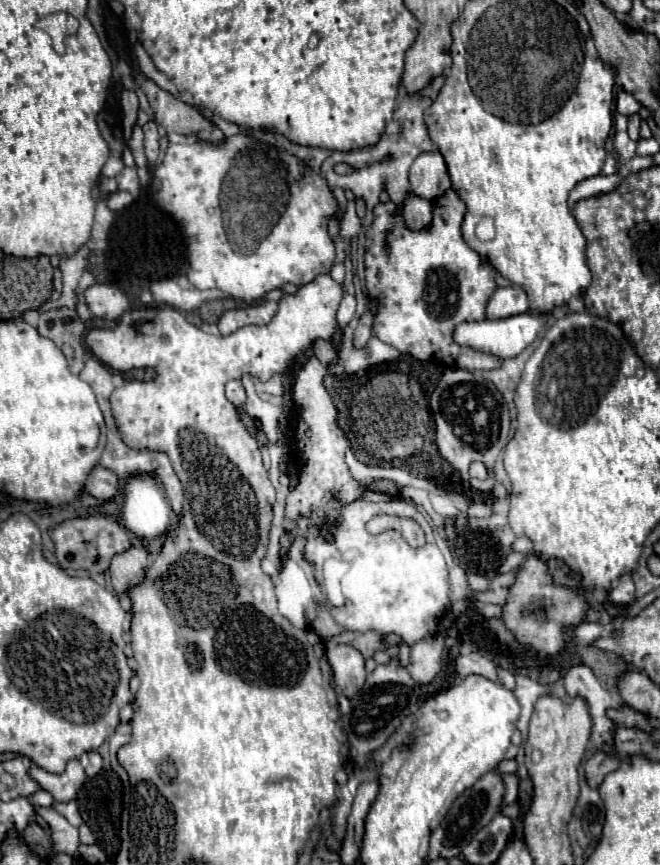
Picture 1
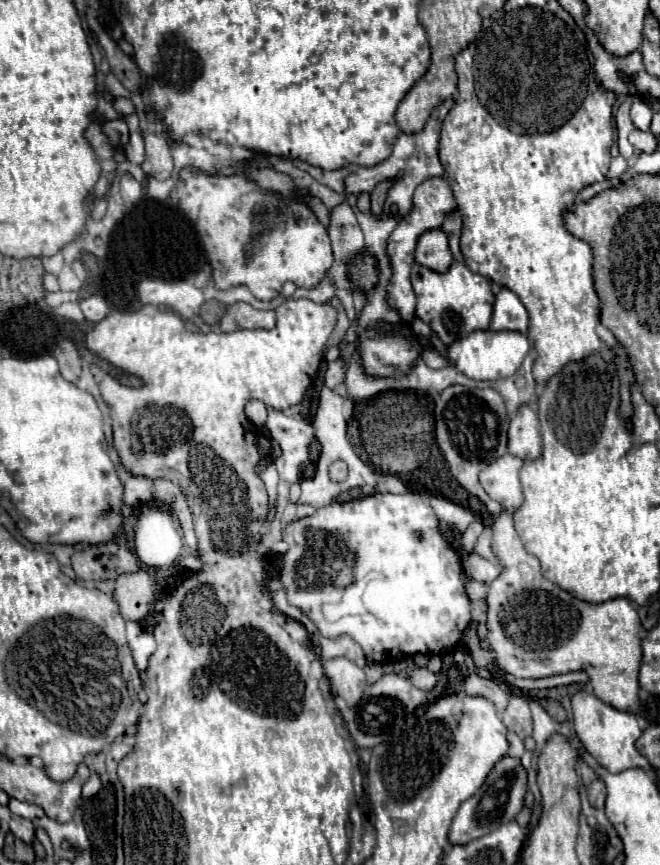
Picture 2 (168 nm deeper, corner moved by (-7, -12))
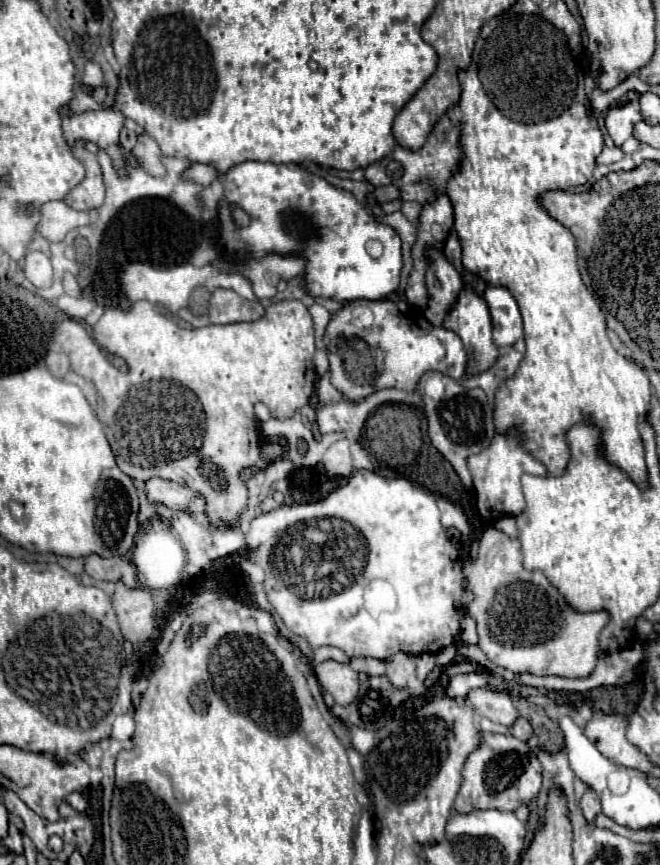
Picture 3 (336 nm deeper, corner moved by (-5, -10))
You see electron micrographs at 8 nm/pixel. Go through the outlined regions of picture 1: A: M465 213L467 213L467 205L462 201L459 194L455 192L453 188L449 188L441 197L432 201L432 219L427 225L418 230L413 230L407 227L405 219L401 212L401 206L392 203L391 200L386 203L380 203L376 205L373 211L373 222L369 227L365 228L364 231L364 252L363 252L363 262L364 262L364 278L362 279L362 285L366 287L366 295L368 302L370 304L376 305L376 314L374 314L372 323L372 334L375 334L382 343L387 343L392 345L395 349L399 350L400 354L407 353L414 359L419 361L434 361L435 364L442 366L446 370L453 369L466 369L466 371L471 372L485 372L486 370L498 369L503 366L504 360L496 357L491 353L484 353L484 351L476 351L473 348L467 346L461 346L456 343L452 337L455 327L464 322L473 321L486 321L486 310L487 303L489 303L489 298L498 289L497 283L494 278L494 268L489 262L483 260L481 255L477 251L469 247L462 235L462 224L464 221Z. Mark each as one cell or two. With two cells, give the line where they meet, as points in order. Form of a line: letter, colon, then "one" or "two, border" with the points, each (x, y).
A: one

